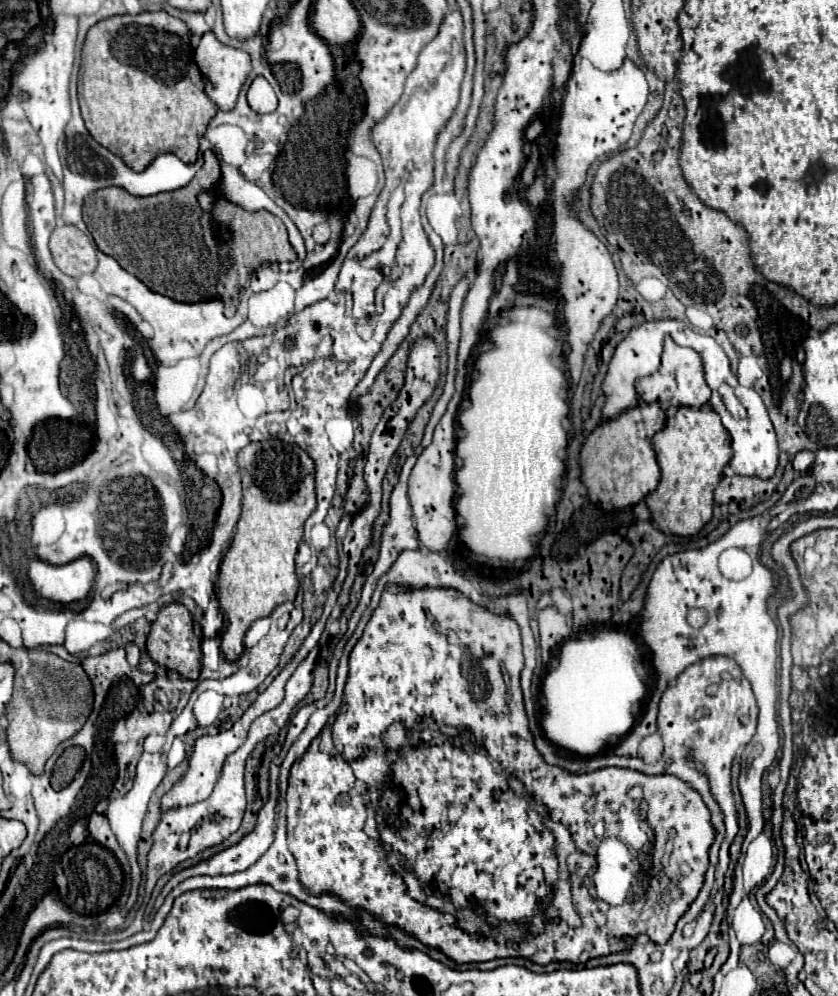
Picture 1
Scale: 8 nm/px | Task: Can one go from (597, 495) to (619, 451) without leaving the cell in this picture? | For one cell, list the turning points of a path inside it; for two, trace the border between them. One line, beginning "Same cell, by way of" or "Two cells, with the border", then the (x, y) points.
Same cell, by way of (603, 473)

